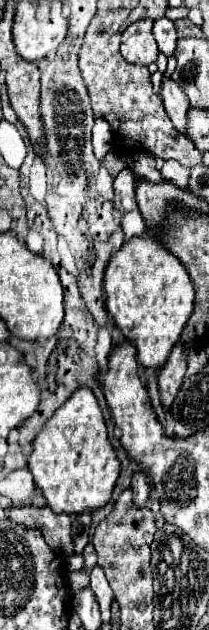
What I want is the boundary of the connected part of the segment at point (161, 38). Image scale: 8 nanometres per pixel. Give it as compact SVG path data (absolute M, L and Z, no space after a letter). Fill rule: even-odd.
M157 18L153 22L153 36L155 36L157 44L159 44L159 50L165 56L171 56L171 52L175 50L175 42L177 42L173 22L169 18Z

